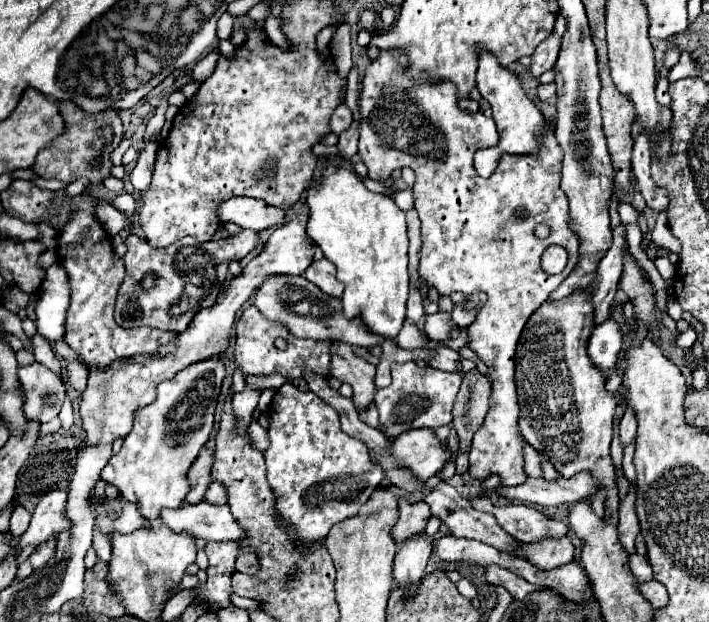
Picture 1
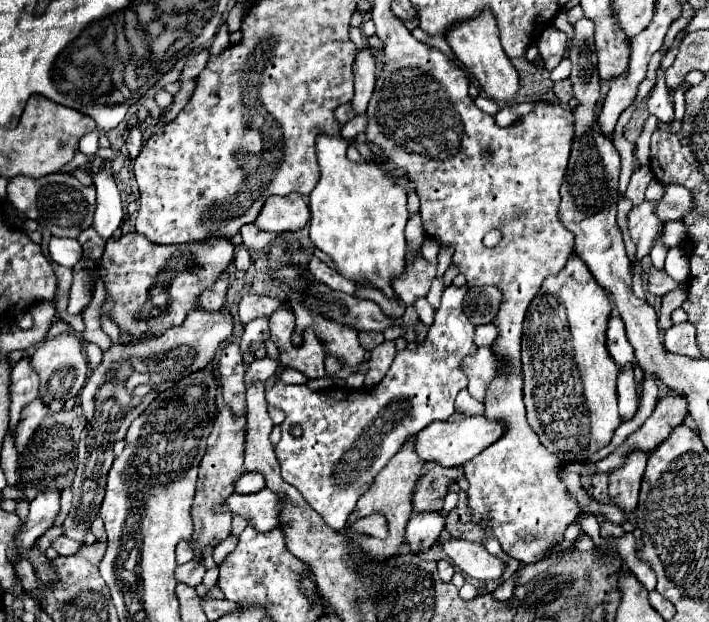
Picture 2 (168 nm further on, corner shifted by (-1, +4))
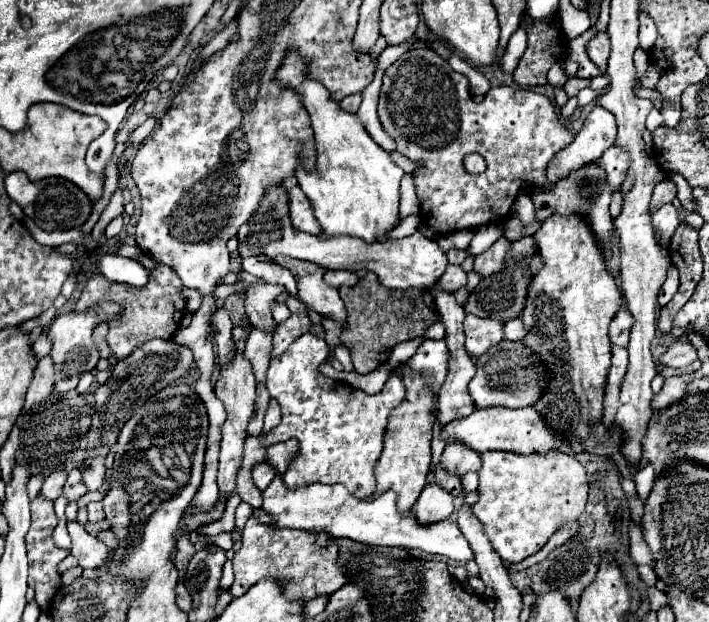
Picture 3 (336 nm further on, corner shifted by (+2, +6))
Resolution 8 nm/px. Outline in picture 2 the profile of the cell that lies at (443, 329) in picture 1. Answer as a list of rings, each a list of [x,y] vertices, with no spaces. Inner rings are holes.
[[[451,284],[441,298],[441,308],[435,312],[435,322],[427,332],[427,342],[417,346],[415,350],[399,350],[387,376],[371,388],[347,388],[347,386],[331,386],[325,390],[311,390],[309,386],[295,386],[281,382],[279,374],[273,376],[273,386],[267,390],[267,402],[285,412],[285,422],[281,424],[283,438],[275,446],[275,454],[281,462],[281,476],[287,484],[295,486],[301,496],[309,502],[309,506],[323,516],[323,520],[333,530],[343,530],[351,510],[357,500],[367,492],[377,472],[391,460],[393,454],[403,446],[403,442],[419,434],[425,426],[435,420],[447,420],[455,414],[455,396],[459,390],[467,386],[467,376],[461,370],[461,360],[465,356],[475,354],[477,346],[473,342],[475,326],[463,314],[463,294],[467,294],[469,286]],[[291,426],[301,426],[303,436],[293,438]]]

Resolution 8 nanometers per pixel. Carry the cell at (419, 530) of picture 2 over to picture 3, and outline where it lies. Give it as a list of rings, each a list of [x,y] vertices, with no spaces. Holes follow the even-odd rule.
[[[438,484],[426,486],[414,506],[416,522],[422,526],[442,522],[450,518],[452,512],[454,512],[454,496],[444,488],[440,488]]]

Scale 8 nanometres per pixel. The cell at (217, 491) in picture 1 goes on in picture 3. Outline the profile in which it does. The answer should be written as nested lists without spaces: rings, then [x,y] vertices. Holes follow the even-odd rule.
[[[260,462],[260,464],[254,464],[254,468],[252,468],[252,482],[260,488],[260,490],[264,490],[270,482],[272,482],[272,478],[276,476],[276,470],[272,468],[270,464],[266,464],[266,462]],[[270,472],[272,472],[272,476],[270,476]]]

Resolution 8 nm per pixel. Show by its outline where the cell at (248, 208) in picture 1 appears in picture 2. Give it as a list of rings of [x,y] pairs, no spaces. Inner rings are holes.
[[[299,194],[287,196],[271,196],[261,214],[255,220],[255,226],[261,230],[269,230],[275,234],[283,232],[297,232],[305,228],[309,222],[307,200]]]

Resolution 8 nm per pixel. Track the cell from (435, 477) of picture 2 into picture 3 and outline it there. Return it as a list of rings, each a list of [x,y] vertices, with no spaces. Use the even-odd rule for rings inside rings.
[[[446,444],[440,464],[448,474],[464,476],[466,472],[480,470],[480,454],[472,452],[470,448],[464,448],[462,444]]]

